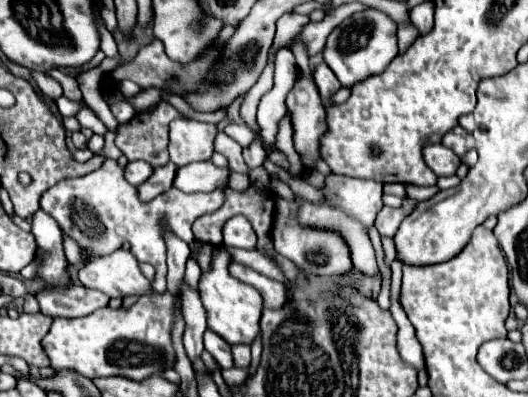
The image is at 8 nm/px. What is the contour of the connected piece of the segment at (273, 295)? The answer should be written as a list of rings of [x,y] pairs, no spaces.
[[[230,263],[230,273],[234,273],[234,277],[242,279],[242,283],[252,285],[254,289],[260,291],[260,295],[264,297],[264,307],[270,309],[280,309],[286,301],[286,287],[282,287],[282,283],[250,269],[250,267],[242,267],[238,263]]]

